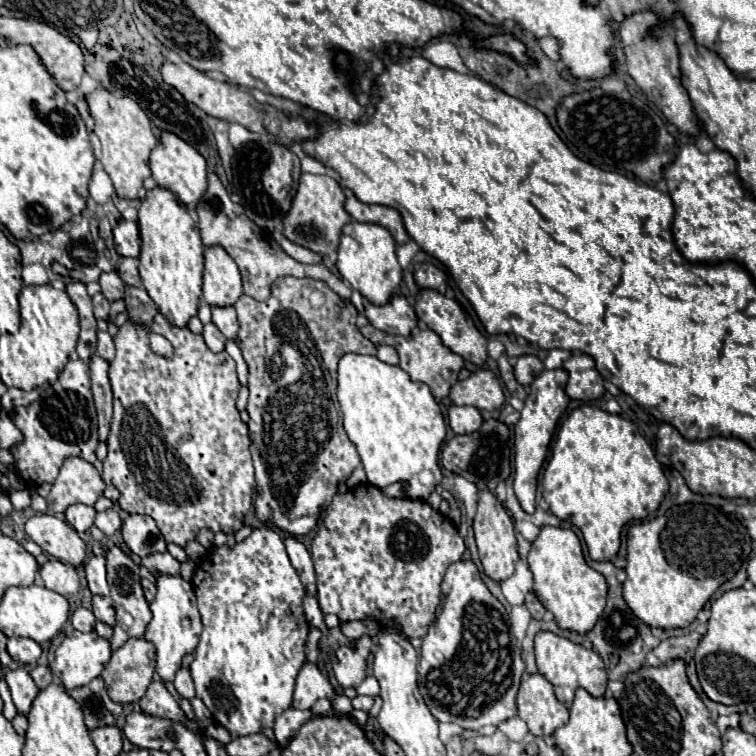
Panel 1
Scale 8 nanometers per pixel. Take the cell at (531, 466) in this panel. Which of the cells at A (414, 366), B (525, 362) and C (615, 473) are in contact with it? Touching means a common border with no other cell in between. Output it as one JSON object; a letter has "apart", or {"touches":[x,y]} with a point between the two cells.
{"A":"apart","B":{"touches":[535,378]},"C":{"touches":[551,444]}}

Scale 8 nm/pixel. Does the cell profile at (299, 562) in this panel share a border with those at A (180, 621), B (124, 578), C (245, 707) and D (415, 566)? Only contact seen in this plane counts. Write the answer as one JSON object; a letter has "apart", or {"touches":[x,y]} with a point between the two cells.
{"A":"apart","B":"apart","C":{"touches":[294,568]},"D":{"touches":[314,572]}}

